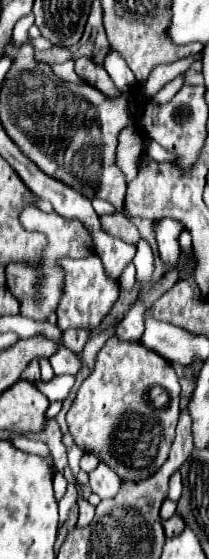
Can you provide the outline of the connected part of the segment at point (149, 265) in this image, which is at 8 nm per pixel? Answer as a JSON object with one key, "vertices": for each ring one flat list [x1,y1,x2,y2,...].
{"vertices":[[140,239,140,243,138,243,138,253,136,253,136,257,134,257,132,263,136,265,136,279,142,281,142,285,144,285,140,295,144,295,144,293,148,291,148,287,150,287,150,275,152,275,152,271,154,271,152,249,150,249,150,245,148,245,144,239]]}

